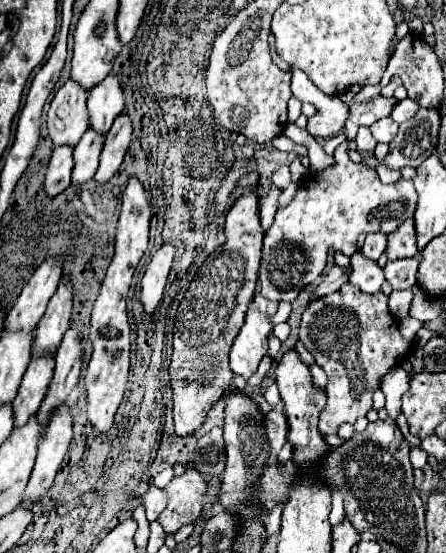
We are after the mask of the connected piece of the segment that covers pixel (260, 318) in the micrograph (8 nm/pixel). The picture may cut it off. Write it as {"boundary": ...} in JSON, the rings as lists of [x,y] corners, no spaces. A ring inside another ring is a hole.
{"boundary":[[[279,302],[278,310],[274,316],[268,318],[255,308],[255,304],[249,306],[245,324],[241,332],[237,334],[233,348],[231,348],[231,370],[237,376],[251,378],[259,366],[259,362],[267,356],[267,338],[273,327],[289,318],[292,307],[288,302]]]}

